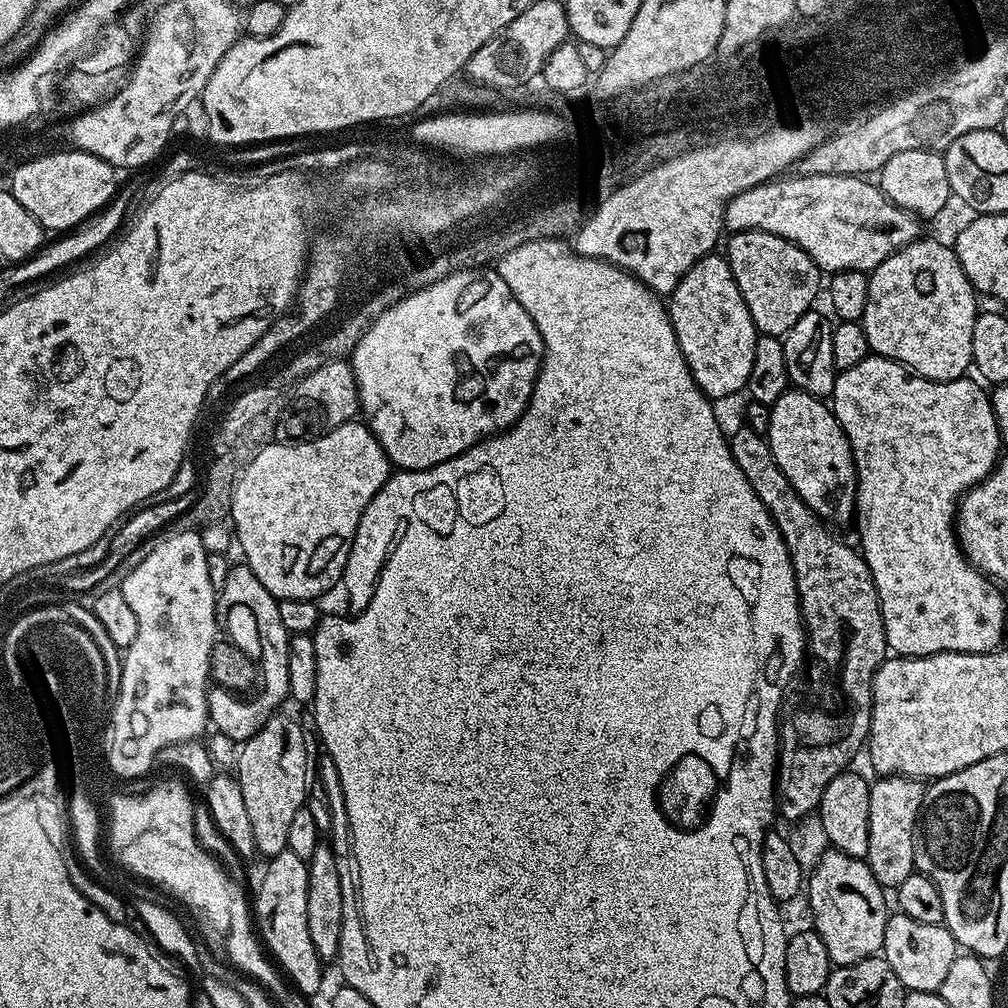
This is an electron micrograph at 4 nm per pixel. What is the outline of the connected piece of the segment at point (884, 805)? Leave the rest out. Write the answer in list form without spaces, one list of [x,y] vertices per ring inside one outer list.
[[[880,776],[870,784],[870,850],[866,862],[885,890],[894,890],[916,867],[916,829],[925,785],[909,776]]]

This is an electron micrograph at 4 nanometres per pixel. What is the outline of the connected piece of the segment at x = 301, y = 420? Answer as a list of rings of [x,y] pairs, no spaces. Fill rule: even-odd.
[[[347,359],[328,360],[326,366],[318,366],[314,374],[301,379],[295,386],[296,393],[284,405],[275,439],[280,442],[314,440],[326,435],[330,430],[349,423],[352,415],[360,412],[360,395],[356,389],[356,379],[351,363]]]

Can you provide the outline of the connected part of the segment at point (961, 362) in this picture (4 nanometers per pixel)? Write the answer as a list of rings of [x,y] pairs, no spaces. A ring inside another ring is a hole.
[[[927,238],[910,242],[906,246],[902,246],[902,250],[890,254],[890,258],[886,258],[886,262],[878,265],[868,276],[868,297],[866,298],[866,310],[864,311],[864,319],[862,321],[868,347],[875,355],[884,356],[888,360],[896,360],[898,363],[903,364],[905,368],[915,373],[915,375],[925,376],[927,380],[959,380],[967,373],[964,372],[967,368],[971,369],[973,367],[972,339],[974,338],[974,322],[978,315],[976,300],[978,301],[978,293],[972,287],[972,283],[966,278],[966,274],[956,257],[955,247],[948,245],[947,248],[942,241],[927,240]]]

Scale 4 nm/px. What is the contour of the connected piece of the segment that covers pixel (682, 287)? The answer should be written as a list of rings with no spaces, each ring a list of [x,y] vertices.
[[[709,254],[694,262],[666,300],[668,317],[690,374],[713,402],[747,389],[758,335],[727,259],[716,255]]]

